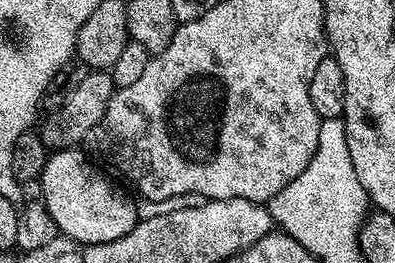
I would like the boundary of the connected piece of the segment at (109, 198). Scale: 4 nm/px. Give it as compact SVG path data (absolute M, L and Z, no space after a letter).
M77 147L57 149L47 157L40 181L41 199L54 218L59 233L82 244L115 241L116 238L123 237L129 230L134 229L140 219L140 213L131 196L122 190L118 191L92 163L94 162L83 149Z

